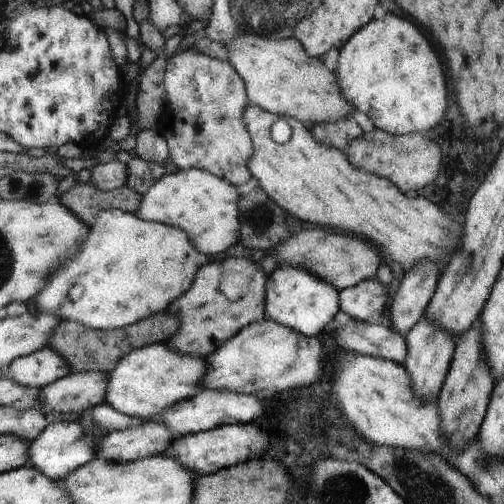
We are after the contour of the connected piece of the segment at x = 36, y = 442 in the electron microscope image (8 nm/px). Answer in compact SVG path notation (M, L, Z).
M59 421L49 424L45 432L31 442L30 465L54 481L64 480L74 470L88 465L98 456L99 447L106 435L107 433L100 430L96 424L84 424L81 421Z

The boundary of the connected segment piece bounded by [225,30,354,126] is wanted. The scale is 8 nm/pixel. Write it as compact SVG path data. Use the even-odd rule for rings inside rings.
M244 30L242 36L225 44L228 54L228 62L245 82L246 94L252 104L261 107L262 110L278 114L281 118L292 117L300 122L311 125L313 123L336 122L348 112L352 112L354 104L348 98L344 98L336 74L330 74L330 70L316 58L306 56L305 48L297 38L284 40L270 40L266 37L256 36Z

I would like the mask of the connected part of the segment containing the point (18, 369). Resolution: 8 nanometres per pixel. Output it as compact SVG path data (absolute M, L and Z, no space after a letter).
M52 348L17 358L8 365L4 376L26 388L44 388L71 373L66 360Z

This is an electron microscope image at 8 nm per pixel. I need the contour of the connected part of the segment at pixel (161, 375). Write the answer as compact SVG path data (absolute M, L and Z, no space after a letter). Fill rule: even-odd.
M162 342L148 345L121 358L117 368L110 371L106 403L131 417L156 418L158 414L172 410L174 406L200 394L208 374L209 363L205 357L181 354Z

